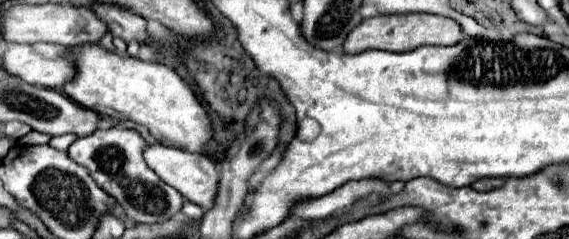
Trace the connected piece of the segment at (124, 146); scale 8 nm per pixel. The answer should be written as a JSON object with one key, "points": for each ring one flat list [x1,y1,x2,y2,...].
{"points":[[112,127,106,131,98,129,92,135,76,139,70,145,68,155,76,163,86,167,86,153,118,153,120,159,110,161,110,167,104,167,104,171,102,169,90,171,92,179,98,183,100,189,112,195,120,203,120,207,124,207,124,213,134,223,162,223,182,209,184,197,176,189,172,189,168,183,164,183,152,169,146,167,142,159,142,147,146,145,148,143,140,137,140,133,132,129,124,129,124,127]]}

